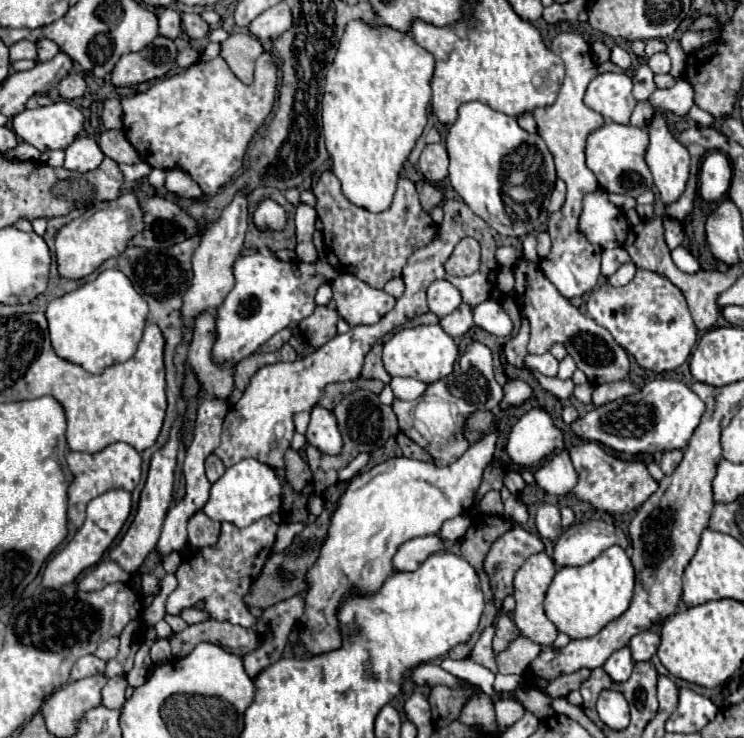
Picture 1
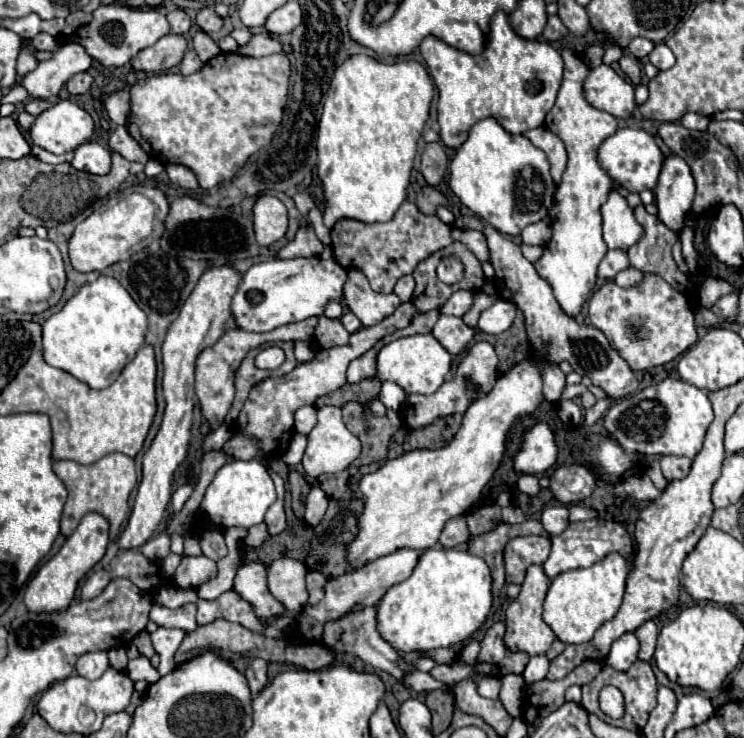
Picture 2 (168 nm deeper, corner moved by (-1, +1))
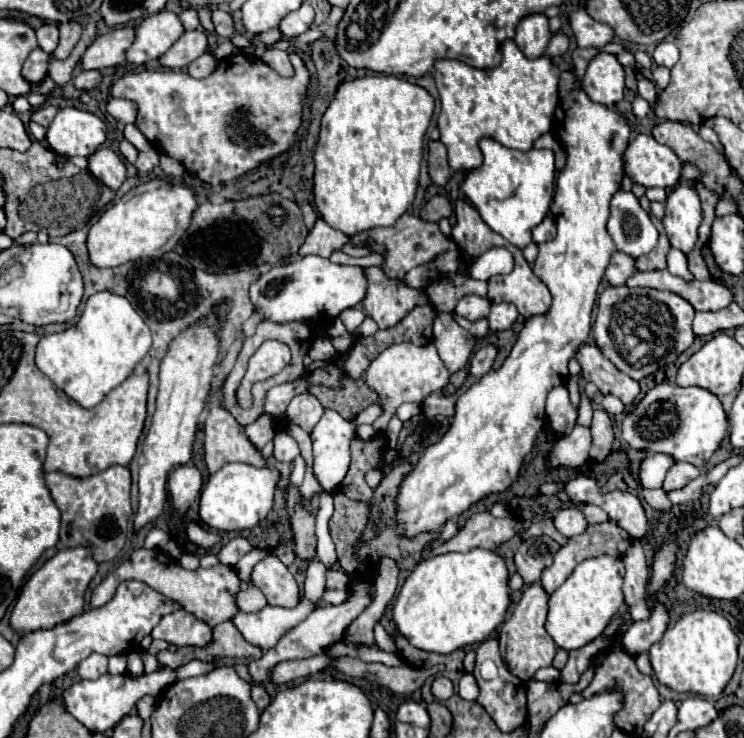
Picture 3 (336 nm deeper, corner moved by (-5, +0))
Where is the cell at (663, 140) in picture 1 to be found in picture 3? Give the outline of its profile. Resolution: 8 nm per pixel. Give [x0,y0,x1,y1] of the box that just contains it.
[663,184,701,254]

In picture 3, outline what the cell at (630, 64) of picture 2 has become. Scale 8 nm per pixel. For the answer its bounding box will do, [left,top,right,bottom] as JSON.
[635,72,657,104]

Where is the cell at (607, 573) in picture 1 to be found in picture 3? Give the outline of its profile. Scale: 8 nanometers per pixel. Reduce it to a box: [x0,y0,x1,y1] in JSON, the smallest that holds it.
[545,556,625,650]

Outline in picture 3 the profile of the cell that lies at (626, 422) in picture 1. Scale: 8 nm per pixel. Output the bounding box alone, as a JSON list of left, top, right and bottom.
[623,384,727,468]

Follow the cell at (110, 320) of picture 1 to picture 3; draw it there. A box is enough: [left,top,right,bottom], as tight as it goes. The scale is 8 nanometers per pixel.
[37,290,151,408]

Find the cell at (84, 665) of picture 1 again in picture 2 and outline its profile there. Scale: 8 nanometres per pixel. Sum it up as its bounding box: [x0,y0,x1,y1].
[75,651,109,679]

